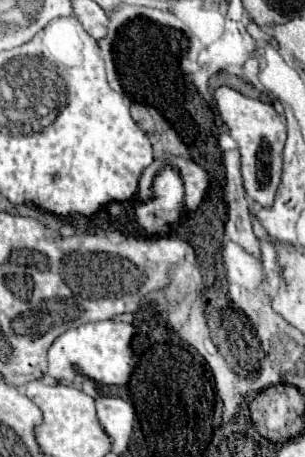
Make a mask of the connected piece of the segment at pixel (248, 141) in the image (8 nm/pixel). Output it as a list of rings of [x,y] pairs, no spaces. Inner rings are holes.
[[[219,87],[215,91],[215,101],[225,125],[229,127],[231,137],[237,141],[237,147],[241,151],[241,173],[247,197],[263,207],[269,207],[281,181],[281,153],[287,139],[283,117],[273,109],[271,103],[245,97],[231,87]]]

